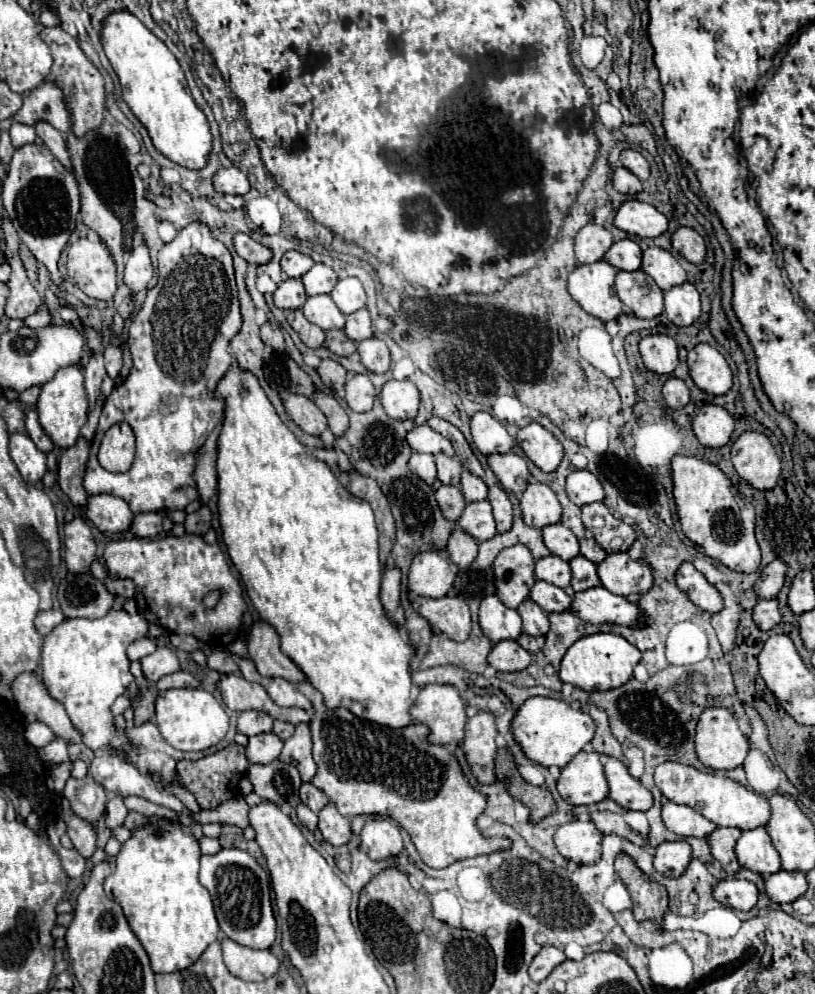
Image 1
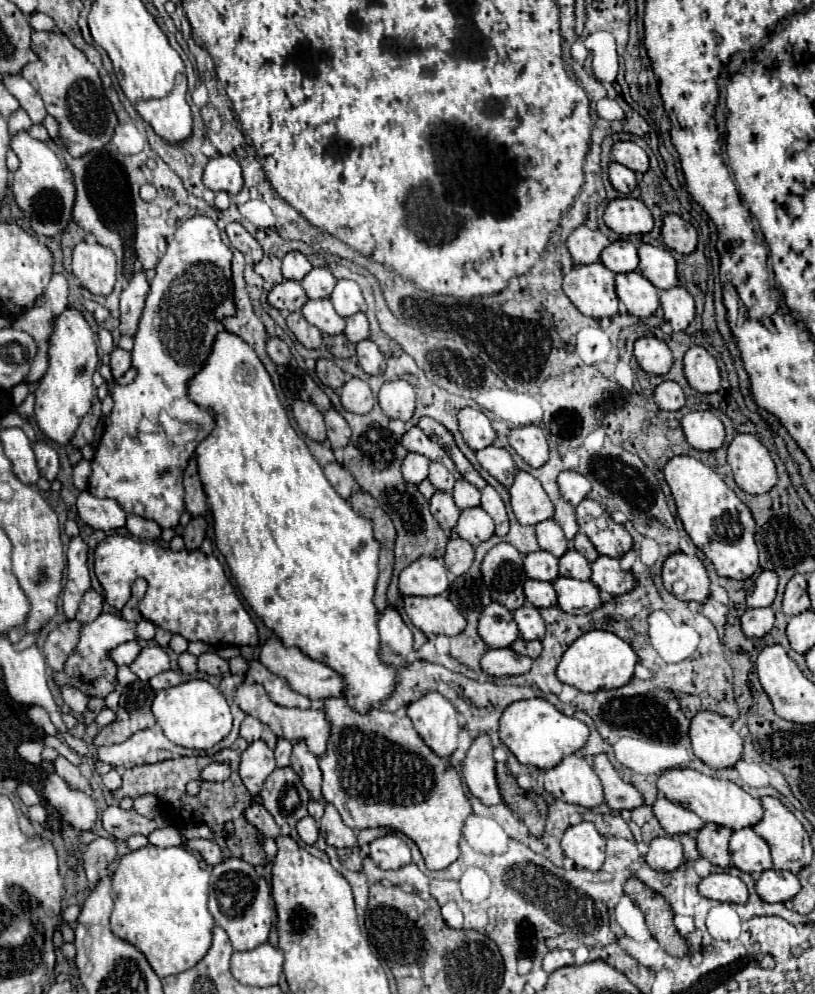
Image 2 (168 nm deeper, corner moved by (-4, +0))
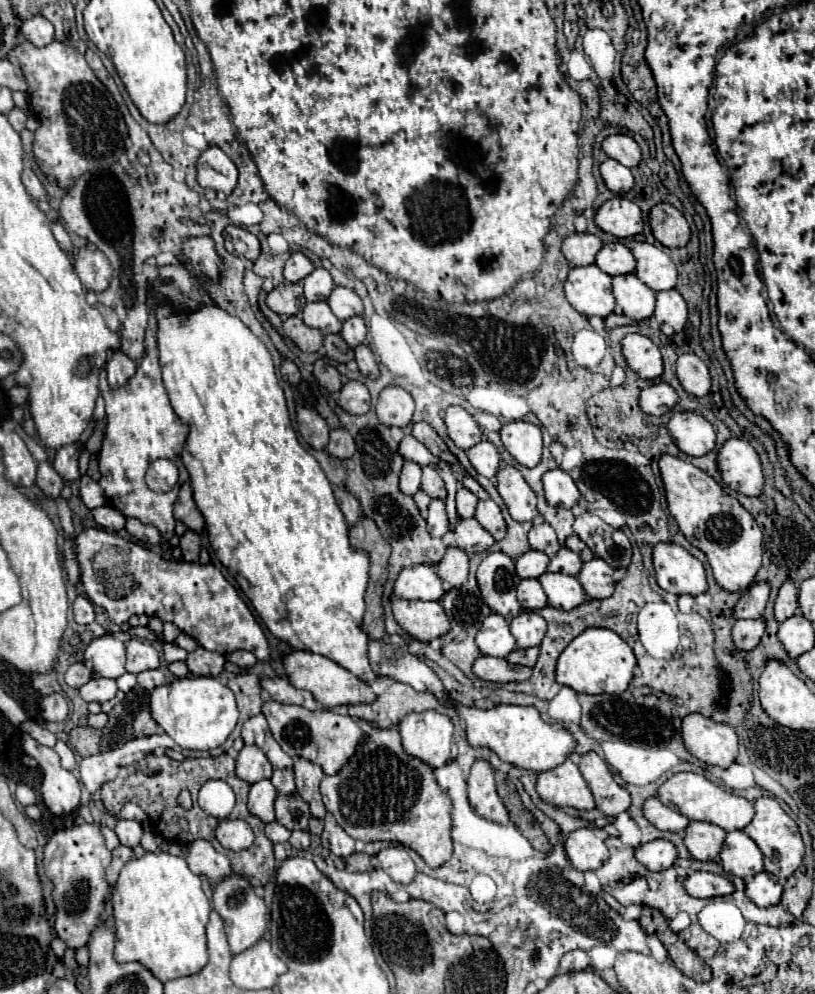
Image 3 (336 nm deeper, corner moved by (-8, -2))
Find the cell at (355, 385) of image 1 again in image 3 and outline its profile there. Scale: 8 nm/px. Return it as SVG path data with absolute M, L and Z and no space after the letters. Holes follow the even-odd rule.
M350 380L342 386L338 404L348 414L366 414L370 410L370 394L362 382Z

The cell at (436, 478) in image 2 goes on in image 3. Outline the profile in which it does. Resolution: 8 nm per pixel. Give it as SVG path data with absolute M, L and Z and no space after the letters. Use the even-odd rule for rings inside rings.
M430 466L422 468L422 486L420 486L430 498L440 498L440 500L446 500L446 488L444 488L444 482L442 478L438 476L438 472Z

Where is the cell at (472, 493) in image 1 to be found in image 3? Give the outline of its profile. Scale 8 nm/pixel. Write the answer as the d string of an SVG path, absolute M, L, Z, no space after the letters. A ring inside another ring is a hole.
M458 488L458 494L456 494L456 510L458 510L458 516L460 516L462 520L474 516L476 504L478 504L478 498L476 498L470 490Z

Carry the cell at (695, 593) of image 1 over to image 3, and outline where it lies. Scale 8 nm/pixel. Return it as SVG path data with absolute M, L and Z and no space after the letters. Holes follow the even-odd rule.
M660 542L652 552L656 582L670 594L698 596L708 590L706 572L700 560L696 560L682 546L672 542Z

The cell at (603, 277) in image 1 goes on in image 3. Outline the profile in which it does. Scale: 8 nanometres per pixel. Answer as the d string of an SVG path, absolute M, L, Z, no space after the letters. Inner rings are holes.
M594 264L570 268L564 282L564 292L572 308L580 314L606 318L610 312L614 312L612 276Z

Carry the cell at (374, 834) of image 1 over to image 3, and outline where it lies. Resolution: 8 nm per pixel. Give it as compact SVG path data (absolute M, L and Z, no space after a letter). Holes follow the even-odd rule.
M404 846L384 848L382 852L378 852L378 862L380 868L398 884L410 884L416 876L416 866Z

